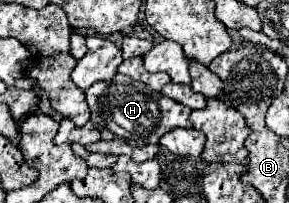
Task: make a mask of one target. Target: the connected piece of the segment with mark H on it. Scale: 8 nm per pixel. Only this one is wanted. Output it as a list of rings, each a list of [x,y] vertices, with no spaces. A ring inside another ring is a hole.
[[[116,73],[112,81],[98,81],[86,91],[86,101],[90,107],[90,121],[102,133],[102,139],[120,139],[128,145],[142,147],[148,143],[158,143],[158,139],[172,127],[192,127],[190,125],[190,107],[164,97],[162,93],[152,91],[142,81],[136,81],[128,75]]]

